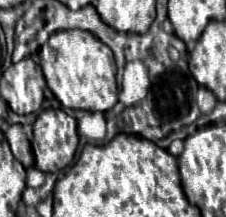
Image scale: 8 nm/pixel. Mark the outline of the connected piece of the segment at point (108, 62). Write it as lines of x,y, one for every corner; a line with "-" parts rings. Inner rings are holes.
57,31
39,49
41,69
47,87
55,93
63,107
85,111
107,111
117,103
115,59
105,43
99,43
89,31

